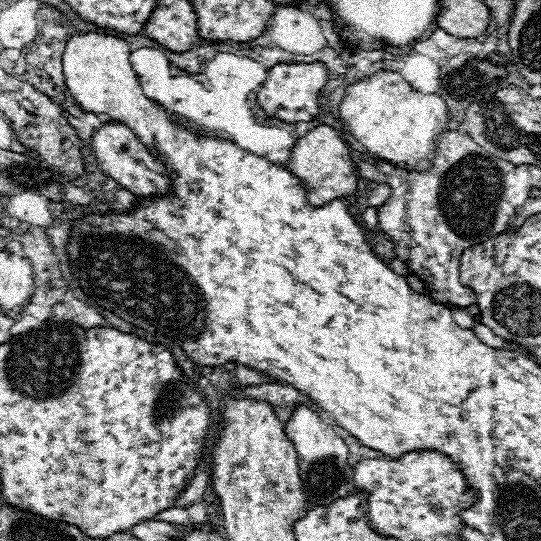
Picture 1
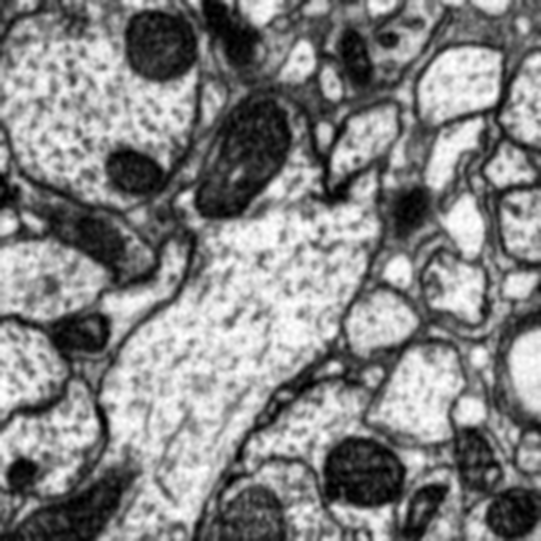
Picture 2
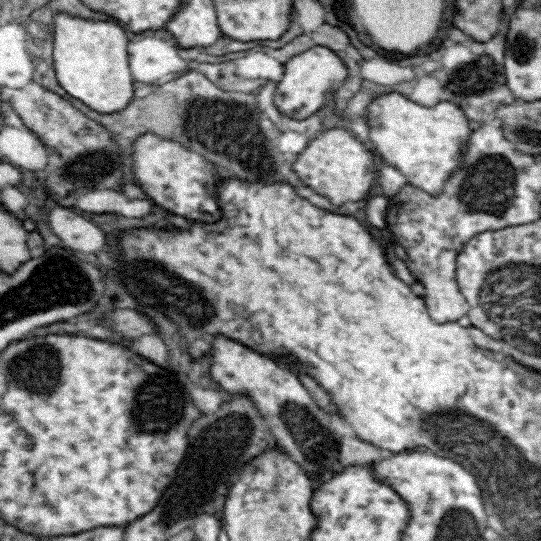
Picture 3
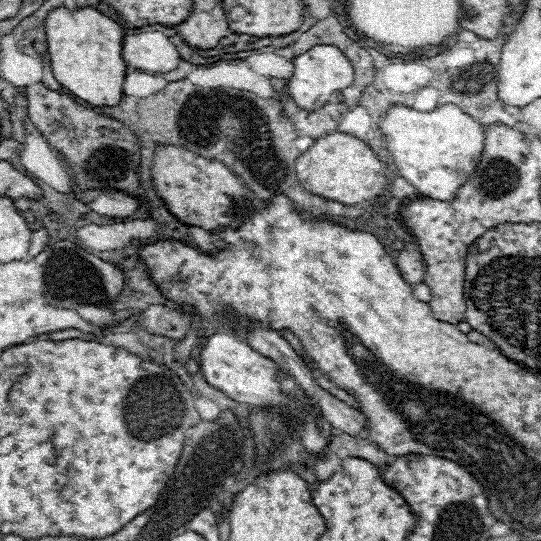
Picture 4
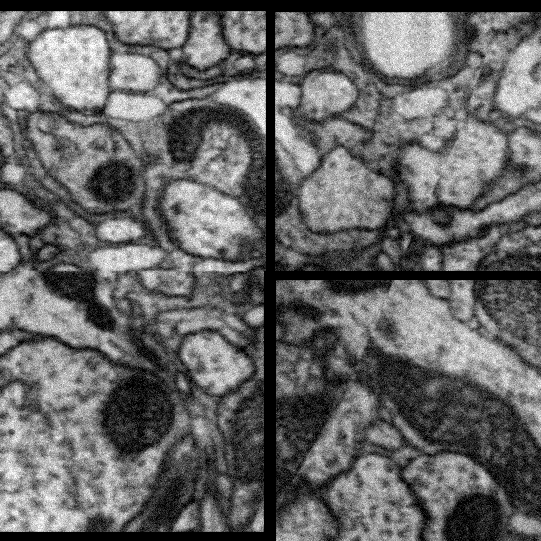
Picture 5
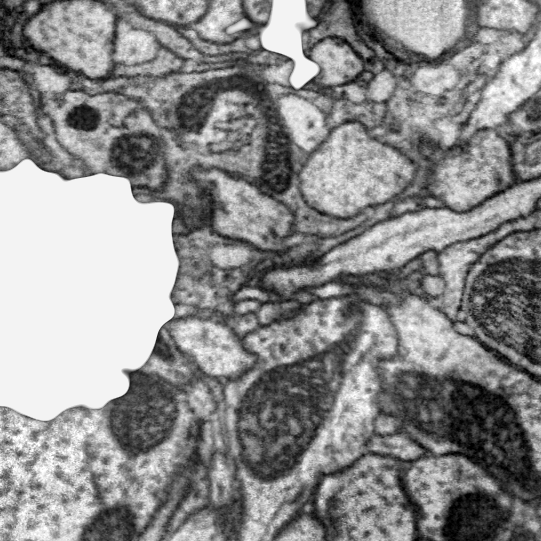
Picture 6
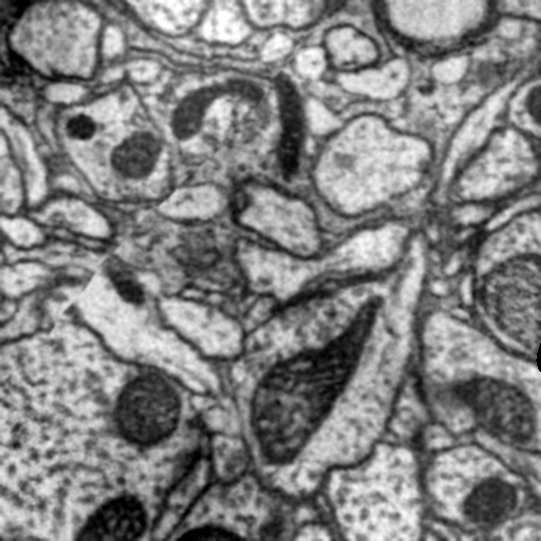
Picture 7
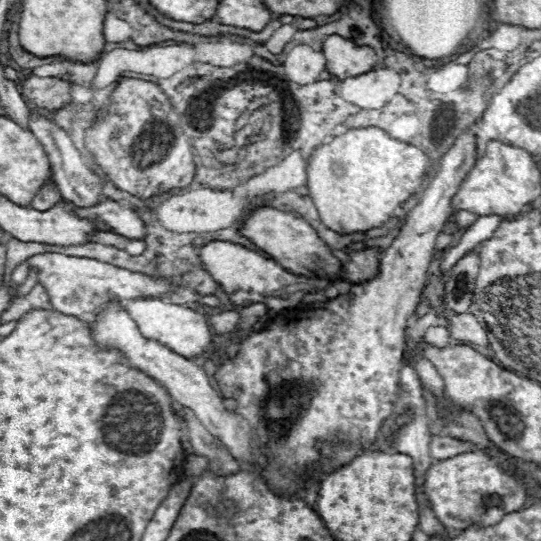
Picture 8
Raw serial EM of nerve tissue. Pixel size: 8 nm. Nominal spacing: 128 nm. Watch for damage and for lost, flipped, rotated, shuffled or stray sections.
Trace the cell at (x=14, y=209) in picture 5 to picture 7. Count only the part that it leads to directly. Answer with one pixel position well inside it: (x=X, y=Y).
(x=73, y=213)

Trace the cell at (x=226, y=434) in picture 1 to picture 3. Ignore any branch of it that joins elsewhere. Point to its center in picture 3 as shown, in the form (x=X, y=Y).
(x=267, y=514)

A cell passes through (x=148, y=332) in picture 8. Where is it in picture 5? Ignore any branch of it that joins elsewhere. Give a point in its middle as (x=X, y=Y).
(x=218, y=367)

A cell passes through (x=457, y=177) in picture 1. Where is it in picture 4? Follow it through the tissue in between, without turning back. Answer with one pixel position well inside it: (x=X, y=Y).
(x=505, y=189)

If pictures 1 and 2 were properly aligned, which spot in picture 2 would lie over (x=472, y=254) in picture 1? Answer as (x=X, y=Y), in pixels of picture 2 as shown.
(x=301, y=470)

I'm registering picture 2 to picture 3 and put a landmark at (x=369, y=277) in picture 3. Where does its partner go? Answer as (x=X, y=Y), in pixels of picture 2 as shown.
(x=271, y=369)

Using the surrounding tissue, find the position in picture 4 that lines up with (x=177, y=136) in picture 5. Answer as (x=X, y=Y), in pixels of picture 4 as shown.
(x=187, y=113)

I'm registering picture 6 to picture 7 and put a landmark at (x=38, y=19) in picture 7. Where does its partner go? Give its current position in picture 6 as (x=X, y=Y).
(x=47, y=9)

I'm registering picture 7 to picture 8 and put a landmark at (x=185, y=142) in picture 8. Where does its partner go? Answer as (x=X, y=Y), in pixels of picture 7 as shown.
(x=176, y=152)

